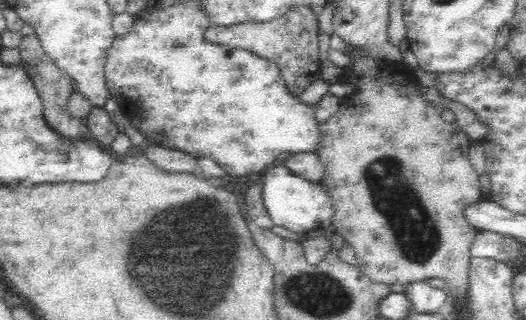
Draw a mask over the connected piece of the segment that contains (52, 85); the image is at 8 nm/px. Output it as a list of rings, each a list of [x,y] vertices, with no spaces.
[[[26,35],[22,39],[22,45],[18,47],[20,53],[22,53],[22,65],[24,65],[24,71],[32,77],[34,81],[34,87],[38,89],[42,101],[44,101],[44,119],[48,121],[48,125],[52,125],[52,129],[68,135],[68,137],[76,137],[76,135],[82,135],[82,137],[88,137],[90,135],[90,129],[88,129],[88,123],[86,121],[78,121],[76,117],[72,117],[72,113],[68,111],[68,103],[72,99],[72,95],[76,93],[76,83],[72,81],[72,77],[68,73],[64,73],[62,69],[56,67],[56,63],[44,53],[42,49],[42,41],[36,39],[36,35]]]

